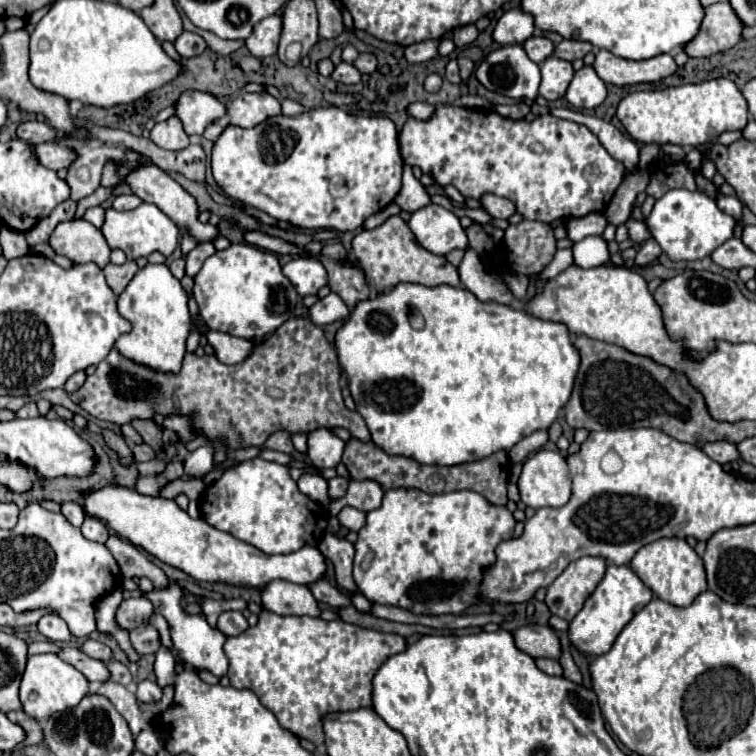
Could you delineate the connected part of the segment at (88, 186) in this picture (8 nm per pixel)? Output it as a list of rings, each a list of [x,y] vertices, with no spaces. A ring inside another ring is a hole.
[[[59,135],[57,141],[77,153],[75,161],[69,165],[69,173],[65,179],[71,189],[73,201],[89,197],[101,185],[101,169],[107,159],[111,157],[127,159],[127,155],[131,153],[131,149],[127,149],[123,143],[101,145],[99,141],[83,141],[83,139],[73,139],[63,135]]]

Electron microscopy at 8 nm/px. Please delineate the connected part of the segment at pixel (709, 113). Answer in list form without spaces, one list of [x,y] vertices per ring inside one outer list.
[[[717,77],[697,85],[679,85],[661,91],[635,91],[621,99],[617,107],[617,119],[635,141],[699,147],[715,143],[725,131],[745,129],[749,113],[747,101],[737,85],[727,77]]]

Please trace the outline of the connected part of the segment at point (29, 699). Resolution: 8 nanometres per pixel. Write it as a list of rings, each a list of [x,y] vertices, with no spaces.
[[[53,653],[29,657],[25,673],[21,677],[21,687],[19,687],[21,705],[29,717],[37,721],[47,721],[53,713],[63,713],[67,709],[77,707],[85,695],[87,695],[87,679],[75,667],[71,667],[69,663],[63,663]]]

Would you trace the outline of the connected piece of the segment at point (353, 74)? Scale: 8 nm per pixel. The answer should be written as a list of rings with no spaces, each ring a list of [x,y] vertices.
[[[339,63],[337,67],[335,67],[335,71],[333,71],[333,75],[331,75],[335,81],[339,81],[339,83],[359,83],[361,81],[361,73],[359,73],[359,69],[353,65],[353,63]]]

